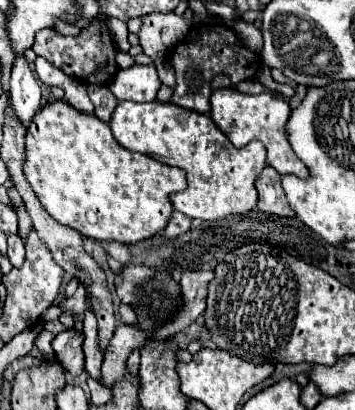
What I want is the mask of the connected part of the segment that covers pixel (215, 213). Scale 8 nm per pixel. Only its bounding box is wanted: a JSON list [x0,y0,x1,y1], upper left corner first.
[109,100,267,220]

